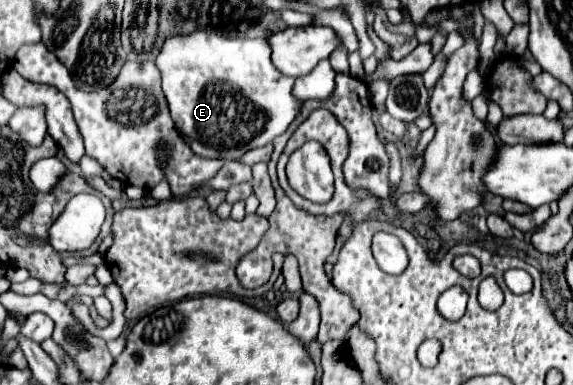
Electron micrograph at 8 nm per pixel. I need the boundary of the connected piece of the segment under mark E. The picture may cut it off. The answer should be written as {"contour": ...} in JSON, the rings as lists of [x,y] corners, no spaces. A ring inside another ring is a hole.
{"contour":[[[194,31],[192,35],[176,35],[166,39],[156,65],[162,73],[162,89],[170,105],[176,129],[190,149],[206,159],[238,161],[244,153],[264,147],[282,135],[300,115],[302,101],[294,97],[292,87],[296,77],[282,75],[272,59],[272,47],[266,39],[226,39],[214,31]]]}

